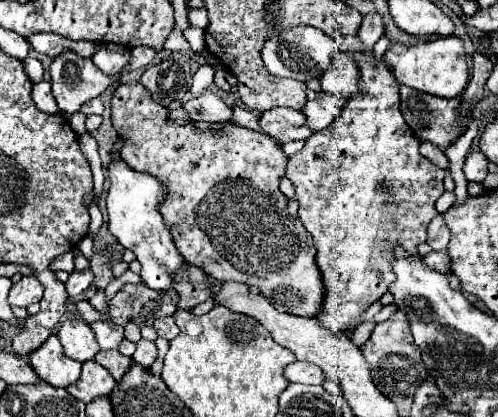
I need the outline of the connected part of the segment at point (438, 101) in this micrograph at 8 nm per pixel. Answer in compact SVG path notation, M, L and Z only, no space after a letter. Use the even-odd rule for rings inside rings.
M400 86L400 100L402 100L402 104L400 104L402 116L404 116L406 124L414 130L414 134L420 140L434 142L442 150L448 148L460 134L464 134L464 130L468 126L466 118L462 118L462 122L458 122L458 102L460 102L460 98L446 100L446 98L422 94L422 92L418 92L410 86Z

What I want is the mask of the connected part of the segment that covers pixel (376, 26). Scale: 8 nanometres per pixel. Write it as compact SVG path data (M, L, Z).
M372 14L364 16L364 20L362 20L362 24L360 24L360 30L358 30L358 38L360 38L360 42L364 44L364 48L372 50L372 46L382 38L382 34L384 34L382 18L372 16Z

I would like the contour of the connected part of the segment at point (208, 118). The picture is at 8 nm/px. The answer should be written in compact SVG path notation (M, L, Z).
M204 92L192 100L188 100L184 104L184 110L188 112L188 118L198 122L228 122L232 118L232 108L226 106L222 102L222 98L218 98L212 92Z

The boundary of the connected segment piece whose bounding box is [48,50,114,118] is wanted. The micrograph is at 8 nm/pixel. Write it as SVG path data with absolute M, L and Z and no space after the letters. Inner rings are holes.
M74 50L54 56L48 70L52 76L52 96L66 118L78 112L86 100L100 96L104 88L114 82L114 78L94 66L92 58L82 58Z

